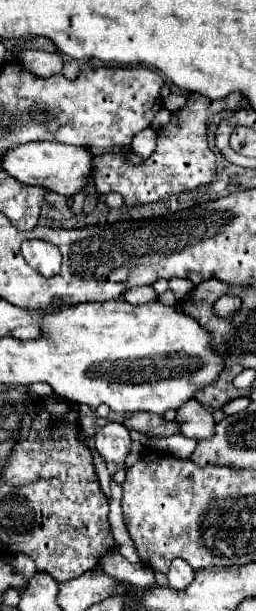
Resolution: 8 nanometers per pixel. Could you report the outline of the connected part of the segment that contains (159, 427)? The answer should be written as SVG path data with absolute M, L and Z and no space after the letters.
M135 413L133 417L125 419L125 427L141 431L149 437L167 437L179 433L179 425L175 421L165 421L165 417L157 413Z

